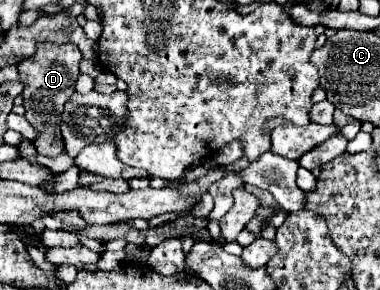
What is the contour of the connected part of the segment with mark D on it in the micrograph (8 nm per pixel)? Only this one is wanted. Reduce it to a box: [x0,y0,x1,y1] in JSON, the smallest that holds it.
[19,43,81,157]

